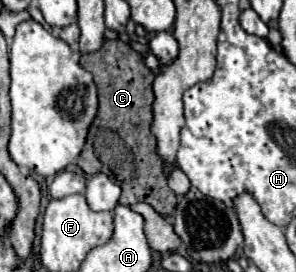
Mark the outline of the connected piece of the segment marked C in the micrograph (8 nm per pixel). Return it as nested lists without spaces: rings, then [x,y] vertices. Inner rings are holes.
[[[108,39],[102,45],[102,51],[82,55],[80,65],[94,75],[100,107],[94,123],[90,125],[84,151],[78,157],[78,167],[86,175],[110,171],[114,181],[122,187],[122,205],[134,205],[136,201],[144,201],[152,205],[160,215],[170,217],[176,207],[176,193],[170,191],[168,179],[164,177],[162,159],[156,153],[156,139],[150,131],[154,75],[144,67],[144,57],[140,69],[140,53],[136,53],[128,43],[122,43],[120,39]],[[134,73],[146,73],[146,85],[142,77],[134,79]]]

